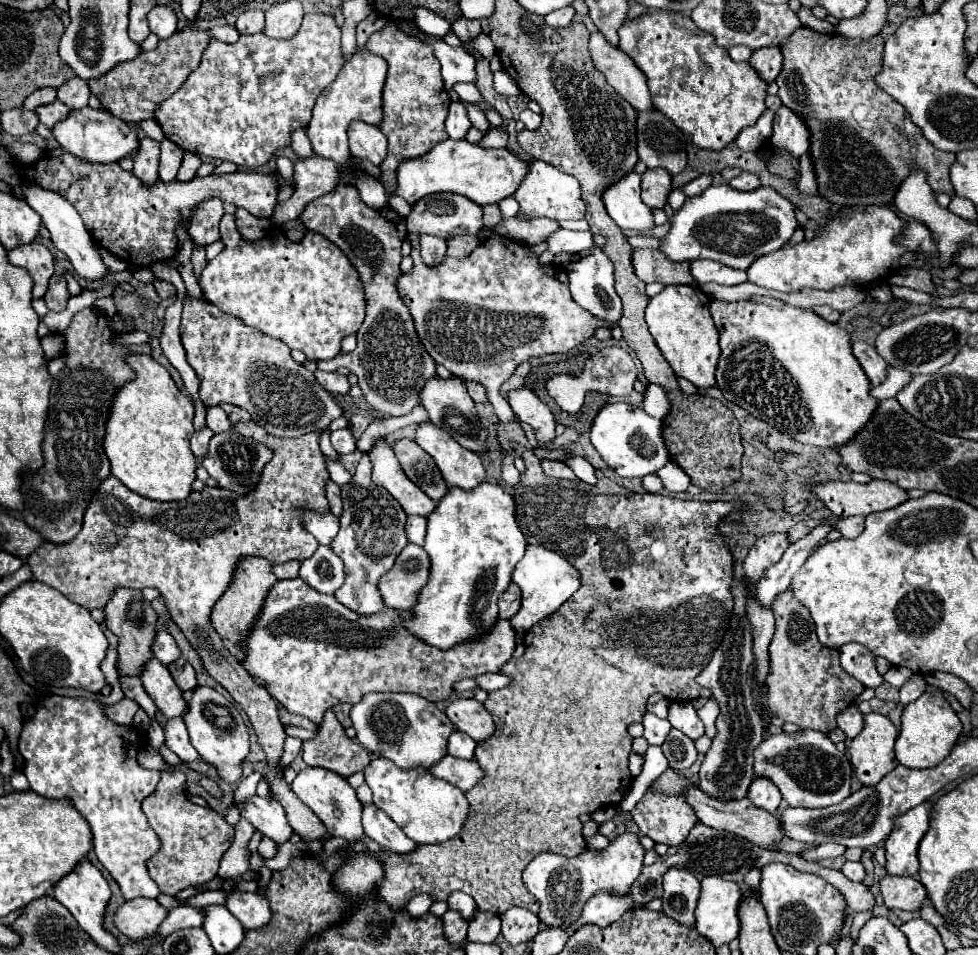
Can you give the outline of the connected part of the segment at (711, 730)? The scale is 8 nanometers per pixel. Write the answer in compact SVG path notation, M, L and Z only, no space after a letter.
M710 698L698 712L700 712L700 718L704 722L705 734L711 739L714 738L717 732L715 722L720 713L718 702L714 698Z

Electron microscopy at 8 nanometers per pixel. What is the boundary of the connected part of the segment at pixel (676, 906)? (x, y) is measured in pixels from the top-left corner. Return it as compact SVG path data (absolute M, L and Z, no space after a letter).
M670 868L664 874L662 910L684 926L694 926L694 910L700 896L700 882L684 868Z

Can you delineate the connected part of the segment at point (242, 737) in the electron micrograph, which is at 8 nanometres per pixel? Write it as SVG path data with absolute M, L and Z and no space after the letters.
M196 686L192 698L188 700L188 714L184 714L184 724L190 734L192 746L198 750L198 754L216 766L220 770L220 776L226 782L236 782L242 776L242 762L250 752L248 744L248 730L244 726L244 720L236 708L236 704L226 698L224 694L216 692L208 686Z

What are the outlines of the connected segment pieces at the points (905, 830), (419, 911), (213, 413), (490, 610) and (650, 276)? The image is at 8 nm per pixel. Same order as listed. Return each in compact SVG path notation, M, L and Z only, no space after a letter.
M930 802L920 804L908 814L896 818L896 826L886 840L886 872L892 876L916 876L918 874L918 844L928 830Z
M418 894L418 896L410 898L406 910L408 910L414 918L420 918L422 914L428 912L430 906L432 906L432 896L430 896L430 894Z
M208 406L206 408L206 426L220 434L220 432L228 432L230 430L230 422L228 422L228 414L224 414L224 410L220 406Z
M484 480L480 486L476 486L476 490L452 488L428 516L424 550L430 556L432 574L430 582L420 592L418 604L412 610L416 618L406 622L408 630L422 638L426 644L438 646L442 650L484 634L498 618L498 596L508 588L512 568L524 556L524 546L526 538L520 532L514 516L514 500L502 486Z
M636 248L632 254L632 266L636 276L650 284L690 284L694 282L690 274L688 262L672 262L658 250L640 250Z

